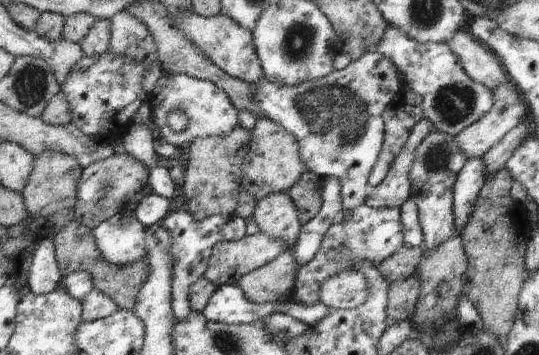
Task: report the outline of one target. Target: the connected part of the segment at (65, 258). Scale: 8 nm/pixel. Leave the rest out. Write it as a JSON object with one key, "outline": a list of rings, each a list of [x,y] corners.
{"outline":[[[75,218],[67,223],[60,231],[53,234],[54,251],[56,263],[58,264],[62,276],[74,273],[75,271],[85,271],[92,276],[92,283],[95,289],[104,292],[117,305],[118,309],[125,309],[133,312],[136,305],[138,290],[148,279],[150,272],[147,259],[134,262],[128,267],[116,267],[109,264],[99,252],[97,243],[92,233],[93,229],[81,225]]]}

